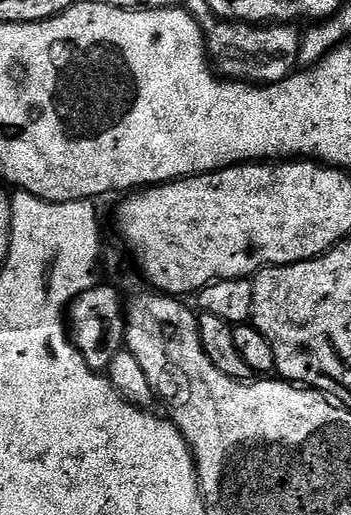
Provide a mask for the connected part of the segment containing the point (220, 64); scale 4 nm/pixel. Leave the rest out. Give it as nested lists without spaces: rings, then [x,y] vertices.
[[[215,22],[206,33],[207,55],[211,67],[220,77],[241,80],[249,84],[276,84],[292,75],[299,64],[301,32],[291,22],[240,24]]]

